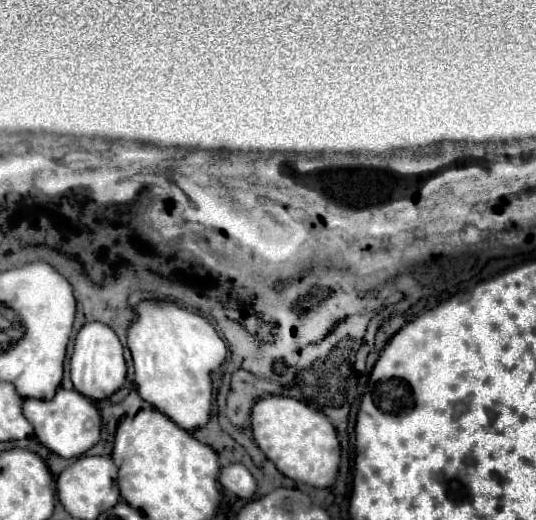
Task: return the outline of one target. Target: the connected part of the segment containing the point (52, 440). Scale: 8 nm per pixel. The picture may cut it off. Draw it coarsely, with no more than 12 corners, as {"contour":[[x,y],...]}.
{"contour":[[59,388],[49,402],[27,398],[23,414],[39,442],[77,458],[99,442],[89,398]]}

